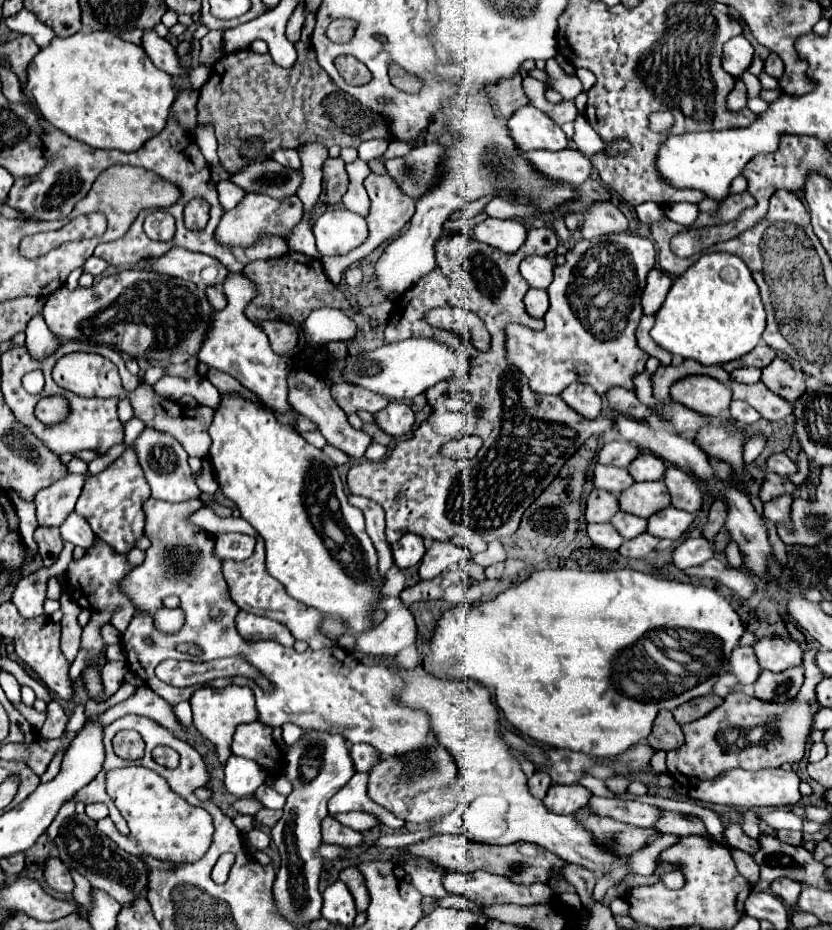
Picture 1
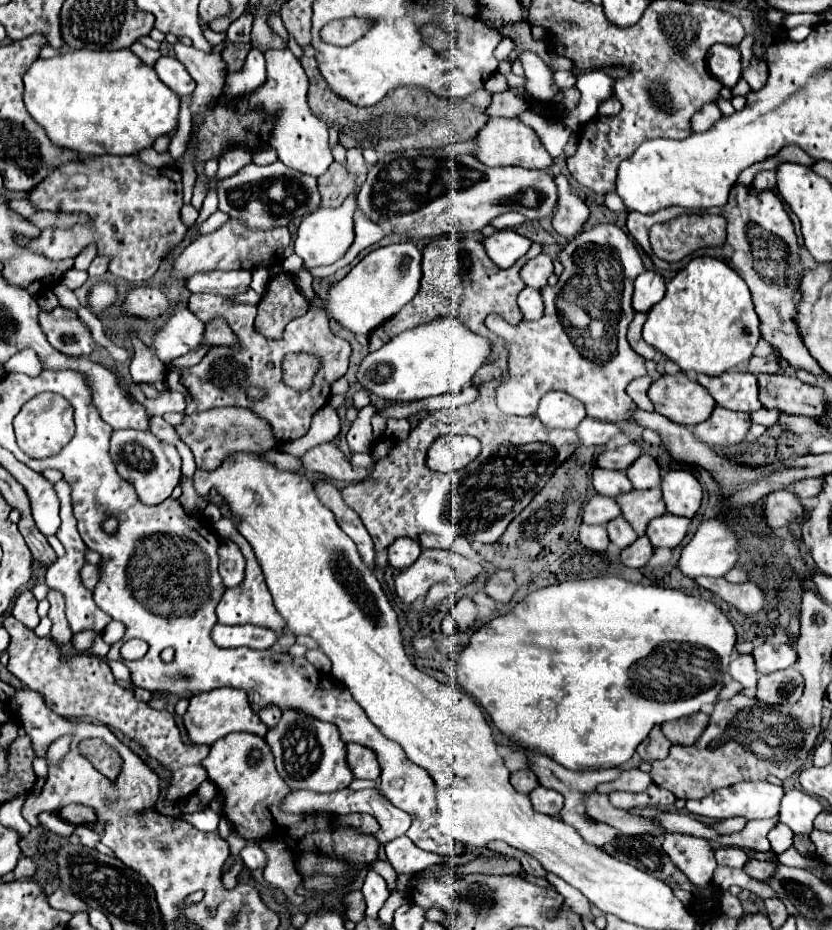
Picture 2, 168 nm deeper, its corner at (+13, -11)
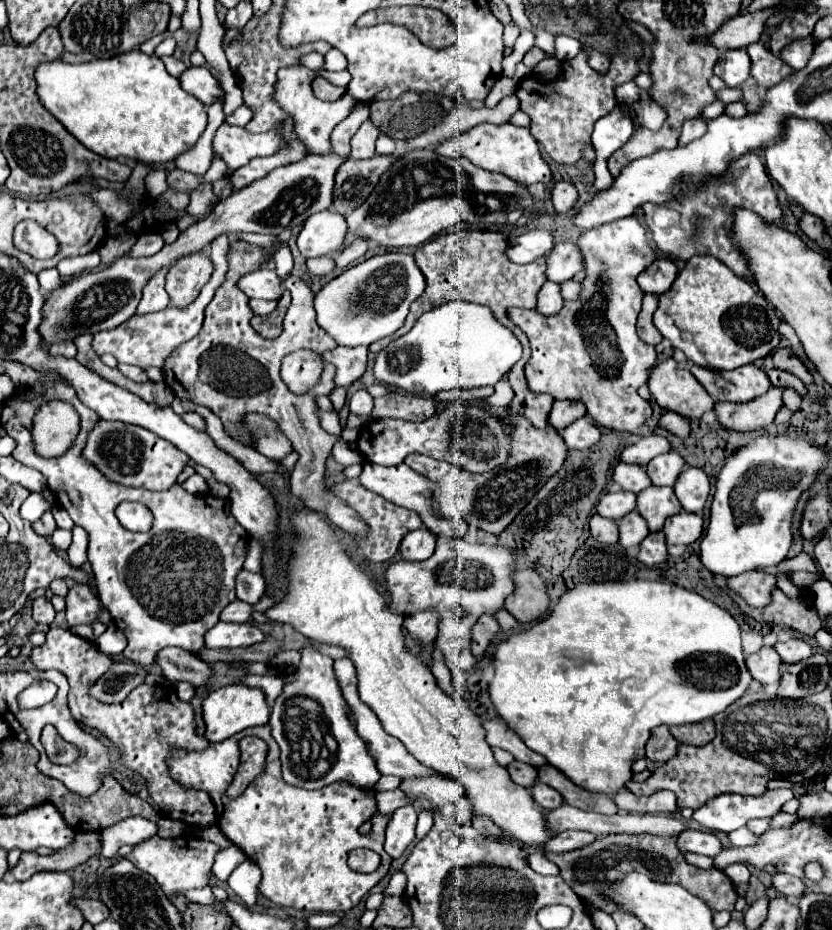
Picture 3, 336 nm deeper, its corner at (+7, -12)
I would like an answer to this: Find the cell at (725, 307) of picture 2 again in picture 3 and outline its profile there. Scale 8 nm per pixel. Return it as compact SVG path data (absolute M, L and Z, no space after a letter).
M693 256L679 276L675 276L675 262L661 258L645 268L637 282L643 294L659 296L653 324L673 348L685 352L687 360L709 370L735 370L753 364L757 358L765 358L777 348L779 316L775 316L773 306L765 298L759 298L753 286L735 276L721 260L713 256Z

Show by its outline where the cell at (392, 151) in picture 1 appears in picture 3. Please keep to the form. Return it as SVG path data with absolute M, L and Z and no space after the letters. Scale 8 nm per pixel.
M323 210L309 216L297 236L299 252L305 258L321 258L339 252L347 238L347 220L335 210Z

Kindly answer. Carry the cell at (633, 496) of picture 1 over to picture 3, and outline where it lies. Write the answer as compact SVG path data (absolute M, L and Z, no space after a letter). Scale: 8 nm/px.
M649 486L637 494L637 512L645 518L649 532L659 532L669 516L681 512L681 504L677 502L673 488Z

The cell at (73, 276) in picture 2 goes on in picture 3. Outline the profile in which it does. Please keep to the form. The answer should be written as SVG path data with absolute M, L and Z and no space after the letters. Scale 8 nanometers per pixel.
M89 252L85 256L75 256L75 258L67 258L67 260L61 260L57 264L57 270L59 274L65 278L65 280L71 280L75 276L81 276L85 272L91 272L99 266L99 254L97 252Z

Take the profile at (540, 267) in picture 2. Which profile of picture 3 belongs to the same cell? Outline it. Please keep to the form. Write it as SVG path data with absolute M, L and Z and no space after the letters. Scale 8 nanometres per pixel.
M559 242L547 256L547 280L565 282L583 268L581 254L575 242Z

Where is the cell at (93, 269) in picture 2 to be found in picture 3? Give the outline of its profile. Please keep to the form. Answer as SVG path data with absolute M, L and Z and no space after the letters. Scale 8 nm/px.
M143 232L141 236L139 236L139 240L135 242L135 246L125 254L125 256L131 256L131 258L143 258L143 256L153 256L153 254L157 254L161 248L165 246L165 242L163 242L163 238L161 238L161 234L157 234L157 232Z

